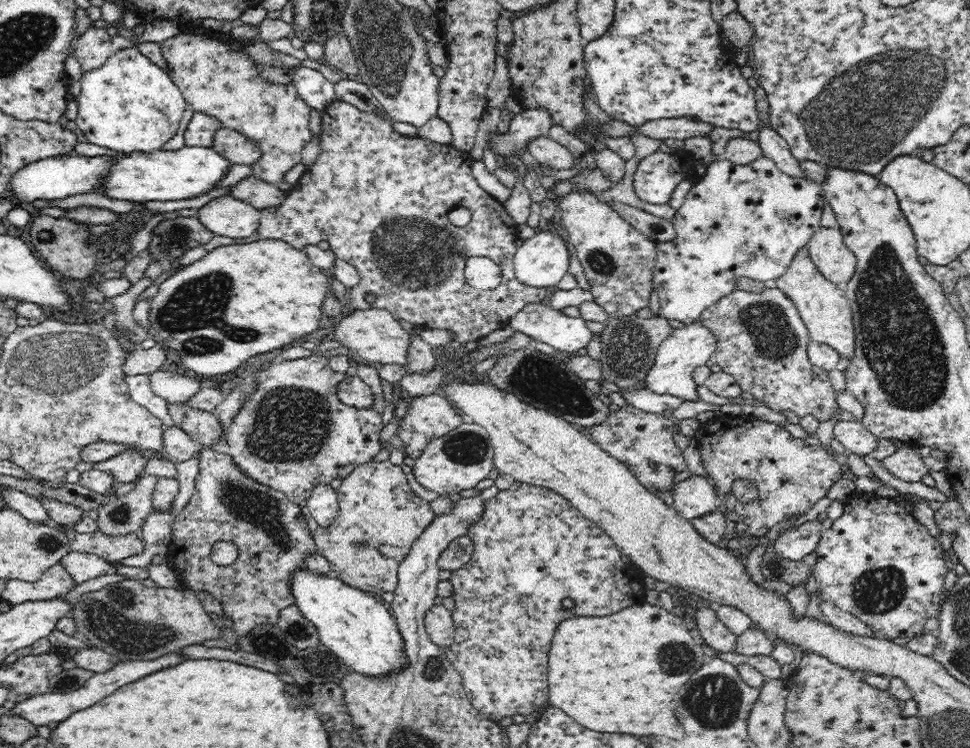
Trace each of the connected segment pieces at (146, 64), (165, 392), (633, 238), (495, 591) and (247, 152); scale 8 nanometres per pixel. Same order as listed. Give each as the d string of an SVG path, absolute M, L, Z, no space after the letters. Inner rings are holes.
M135 47L116 50L106 64L85 72L79 84L81 92L75 98L78 102L78 116L75 122L90 144L123 153L152 152L162 150L162 146L168 140L172 140L180 130L180 122L186 112L186 99L172 78L168 77L168 74L152 60L140 54Z
M156 371L149 374L150 387L154 394L168 403L186 403L202 388L198 378L190 378L172 371Z
M575 191L565 195L558 202L557 220L565 226L569 240L574 244L578 258L583 267L583 273L589 281L590 292L610 317L629 317L637 310L648 306L650 284L653 278L653 268L656 260L656 242L642 234L632 226L616 209L612 208L600 195L587 191Z
M514 481L508 490L499 491L495 497L483 500L483 505L484 510L480 518L475 520L476 524L468 526L466 534L472 540L474 548L471 560L460 569L452 572L449 578L453 589L450 598L455 604L451 611L451 617L455 622L455 640L454 644L444 648L444 654L450 660L453 668L463 678L463 687L472 706L482 712L484 716L497 723L502 718L514 718L516 720L523 719L528 724L533 725L542 716L542 712L550 707L548 652L550 652L550 644L552 644L552 636L554 636L556 628L568 618L576 618L576 616L610 616L610 614L623 608L642 605L645 603L646 590L639 579L640 572L638 569L634 569L632 565L622 562L622 553L610 539L610 536L600 529L596 522L586 518L561 494L549 488ZM564 600L572 600L572 608L566 608Z
M228 128L218 129L213 136L212 146L220 156L233 164L250 166L260 158L259 148L239 132Z

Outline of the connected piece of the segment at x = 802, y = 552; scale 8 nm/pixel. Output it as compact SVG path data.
M817 520L806 521L798 528L790 528L778 538L776 553L792 561L802 561L817 549L821 532L826 524Z

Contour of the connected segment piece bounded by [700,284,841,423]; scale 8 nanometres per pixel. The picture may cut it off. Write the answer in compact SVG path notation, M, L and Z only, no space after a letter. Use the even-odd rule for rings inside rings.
M772 284L760 293L736 289L736 292L724 296L720 302L705 310L700 316L700 322L716 335L716 350L713 354L715 364L720 366L722 372L733 376L741 392L752 394L756 402L768 406L778 414L794 412L800 419L809 414L819 423L836 418L836 414L841 411L829 372L814 366L808 358L807 348L811 337L795 304Z

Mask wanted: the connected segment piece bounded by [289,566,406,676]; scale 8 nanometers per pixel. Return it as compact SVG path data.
M305 566L291 572L290 591L302 616L319 632L319 642L329 648L349 669L364 675L383 675L406 666L403 640L397 624L380 600L343 580L314 573Z

